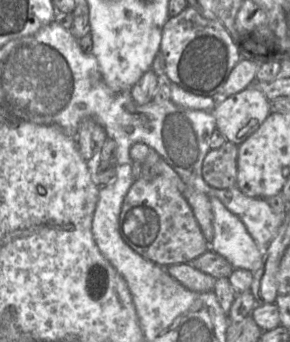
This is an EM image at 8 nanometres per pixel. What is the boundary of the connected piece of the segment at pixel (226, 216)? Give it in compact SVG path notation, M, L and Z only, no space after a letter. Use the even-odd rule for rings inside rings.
M210 197L210 202L213 212L214 229L210 250L224 257L234 269L256 272L262 266L263 251L259 250L243 222L231 213L217 197Z

